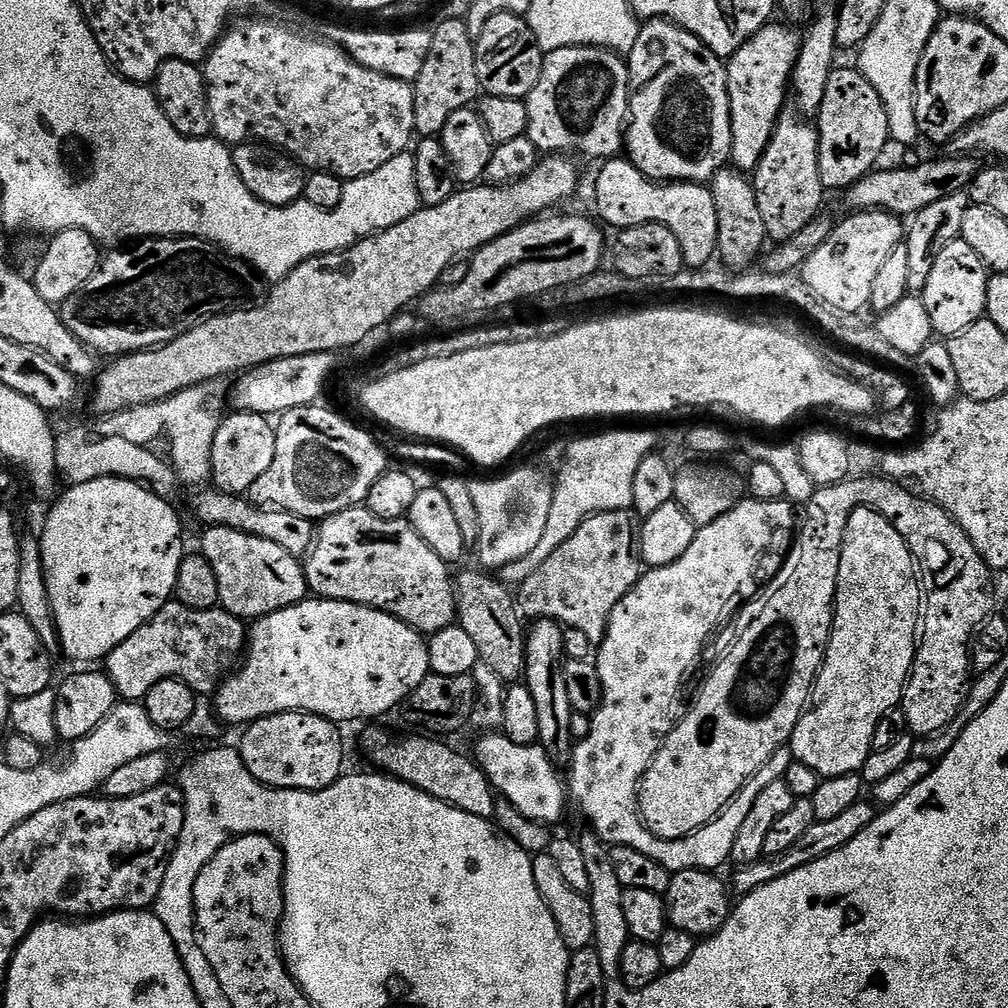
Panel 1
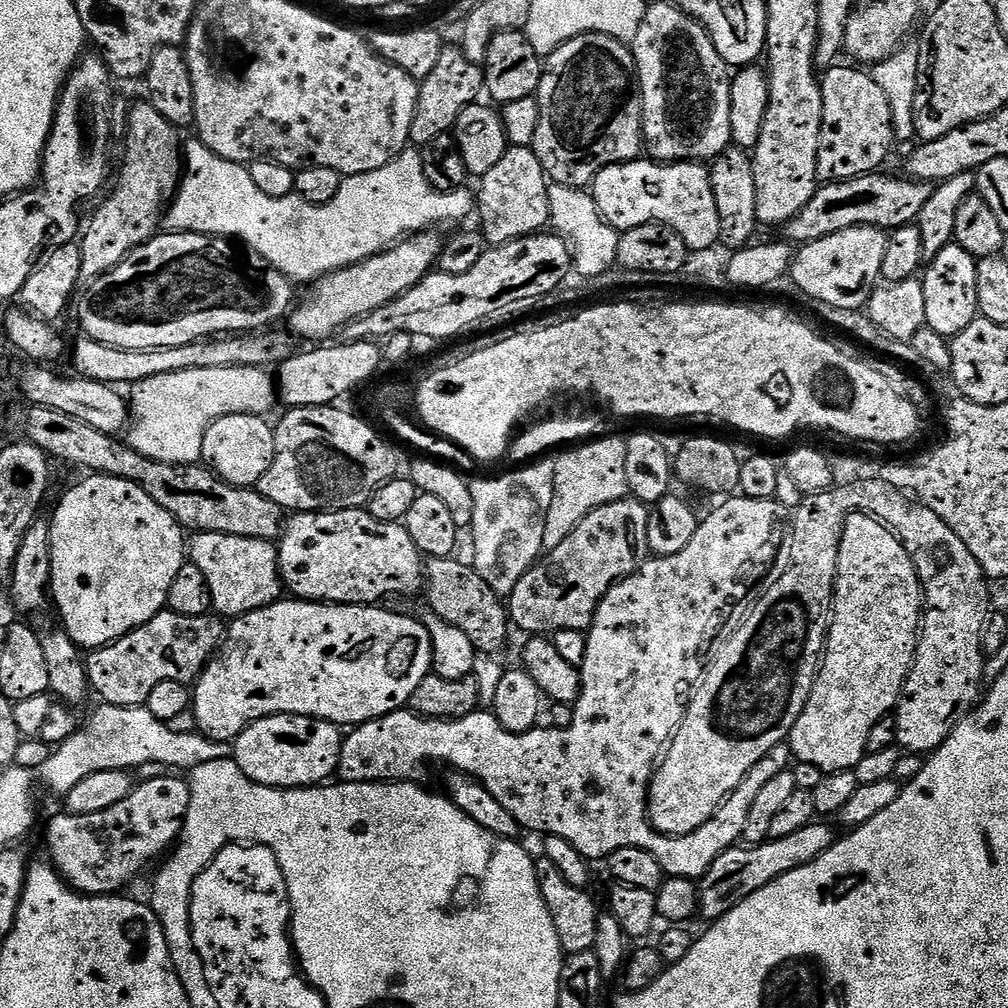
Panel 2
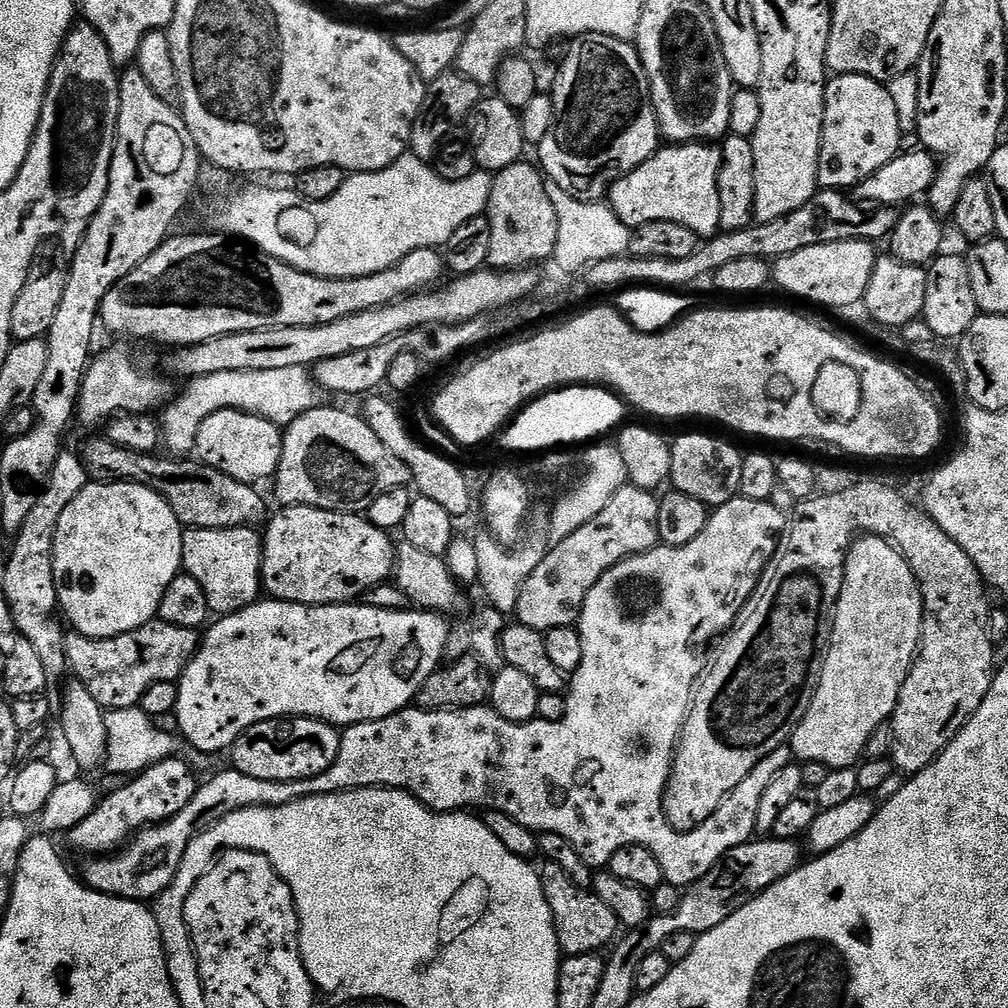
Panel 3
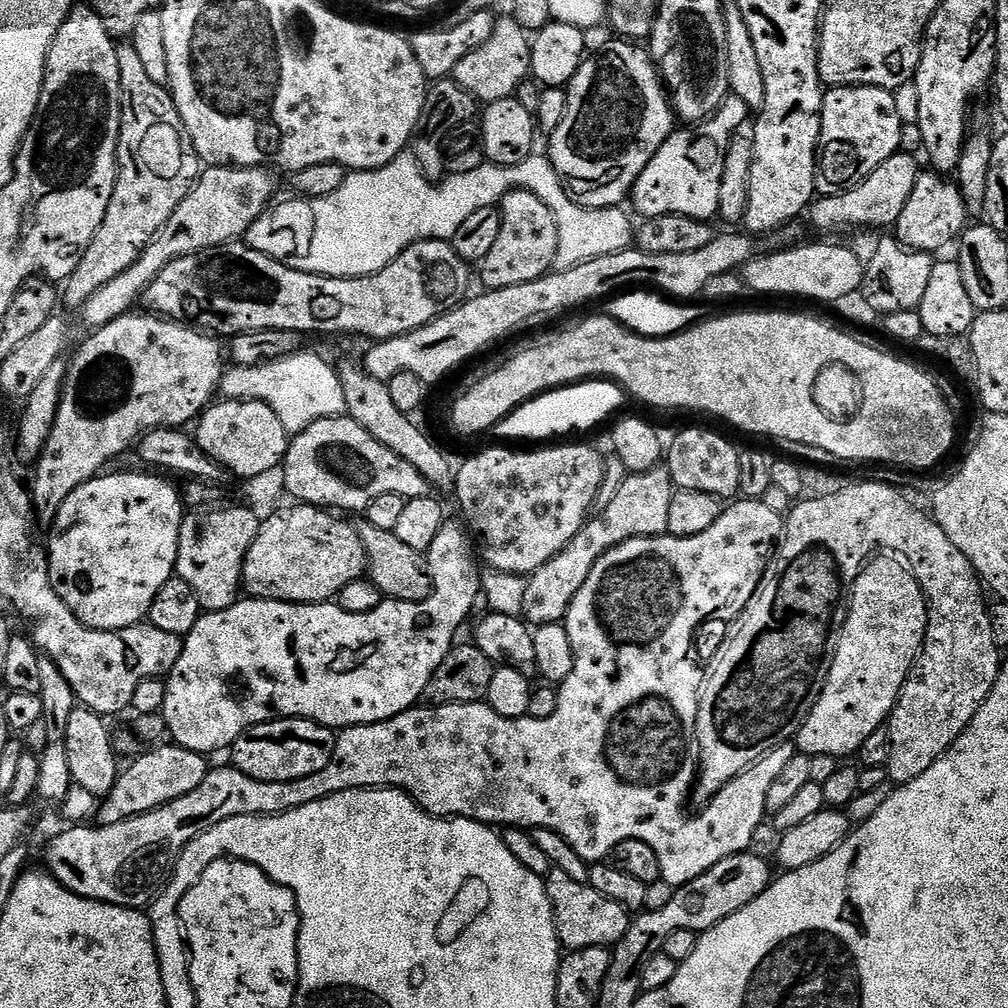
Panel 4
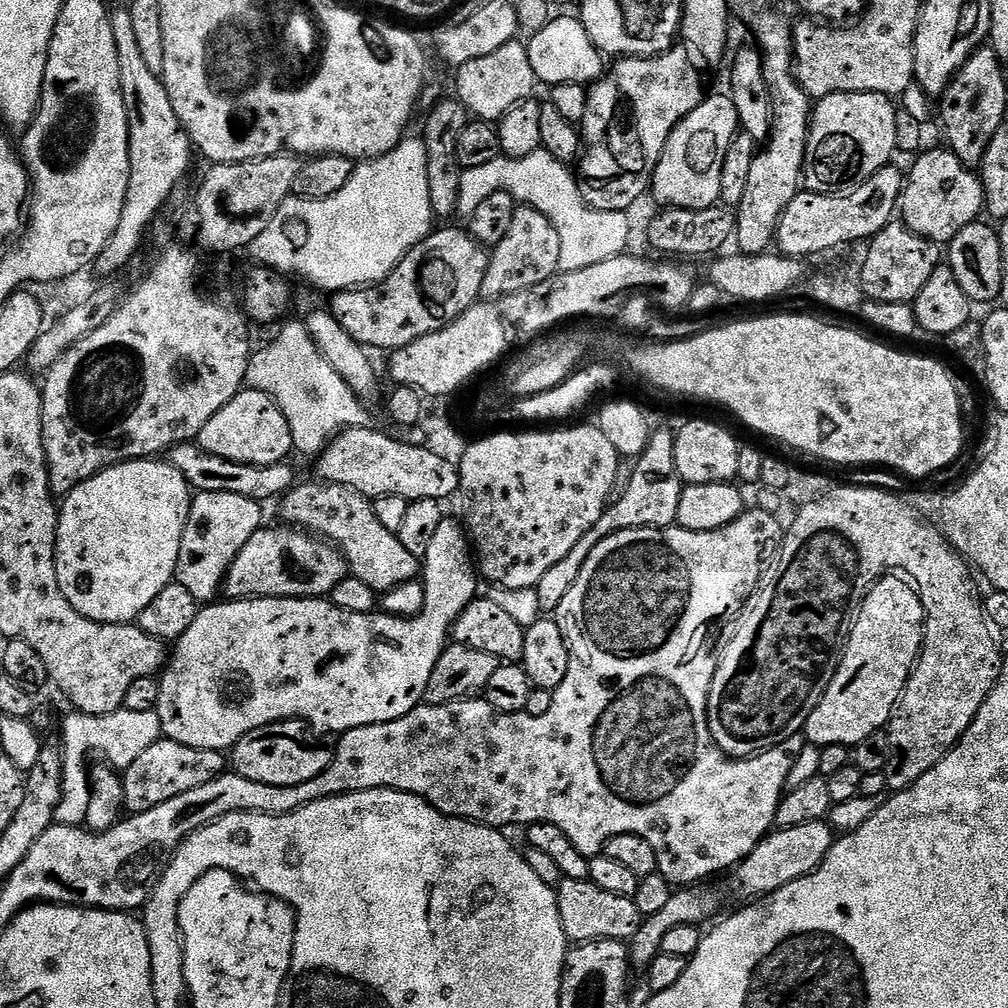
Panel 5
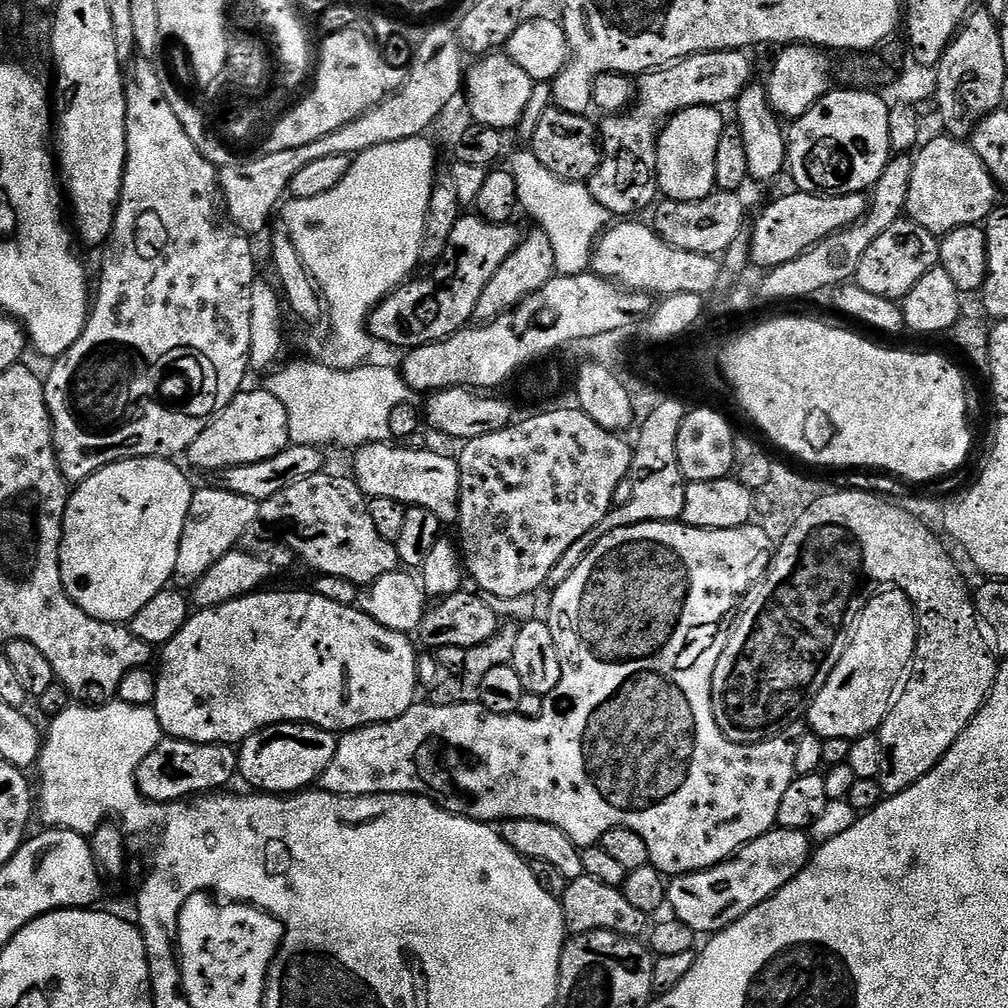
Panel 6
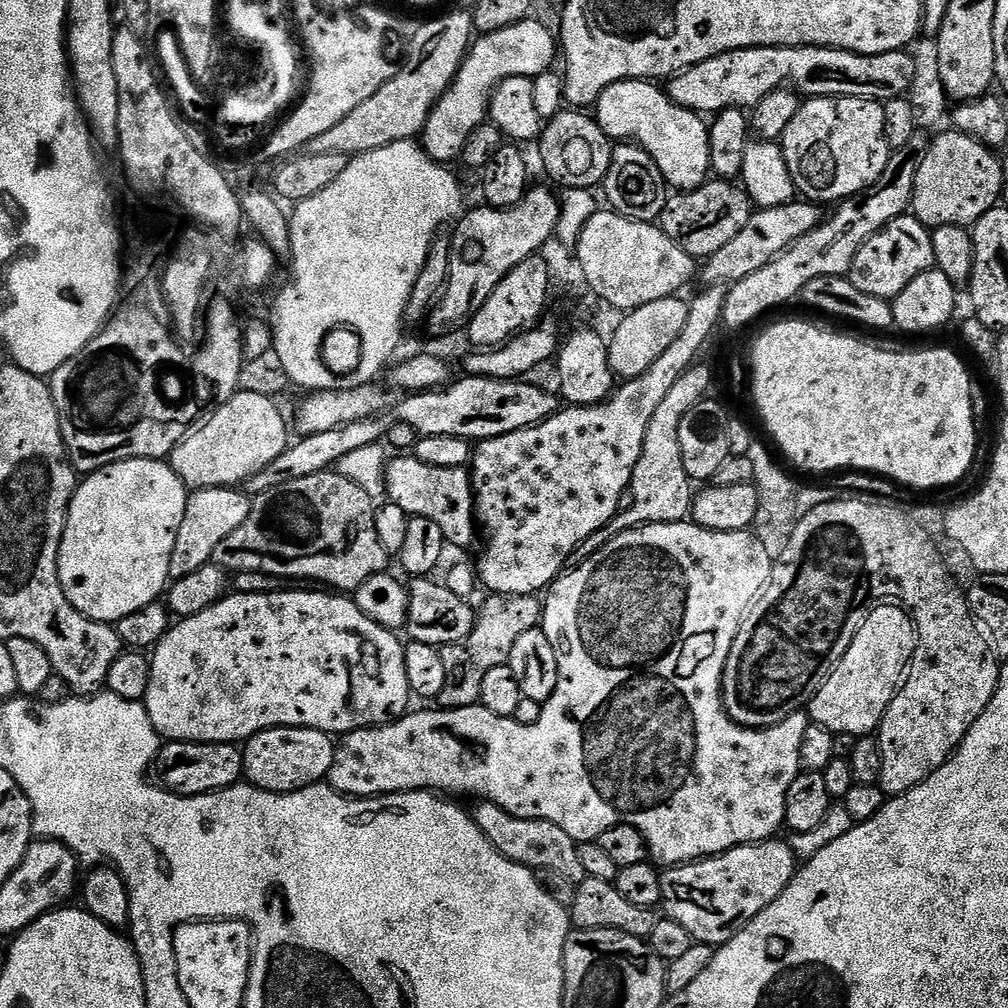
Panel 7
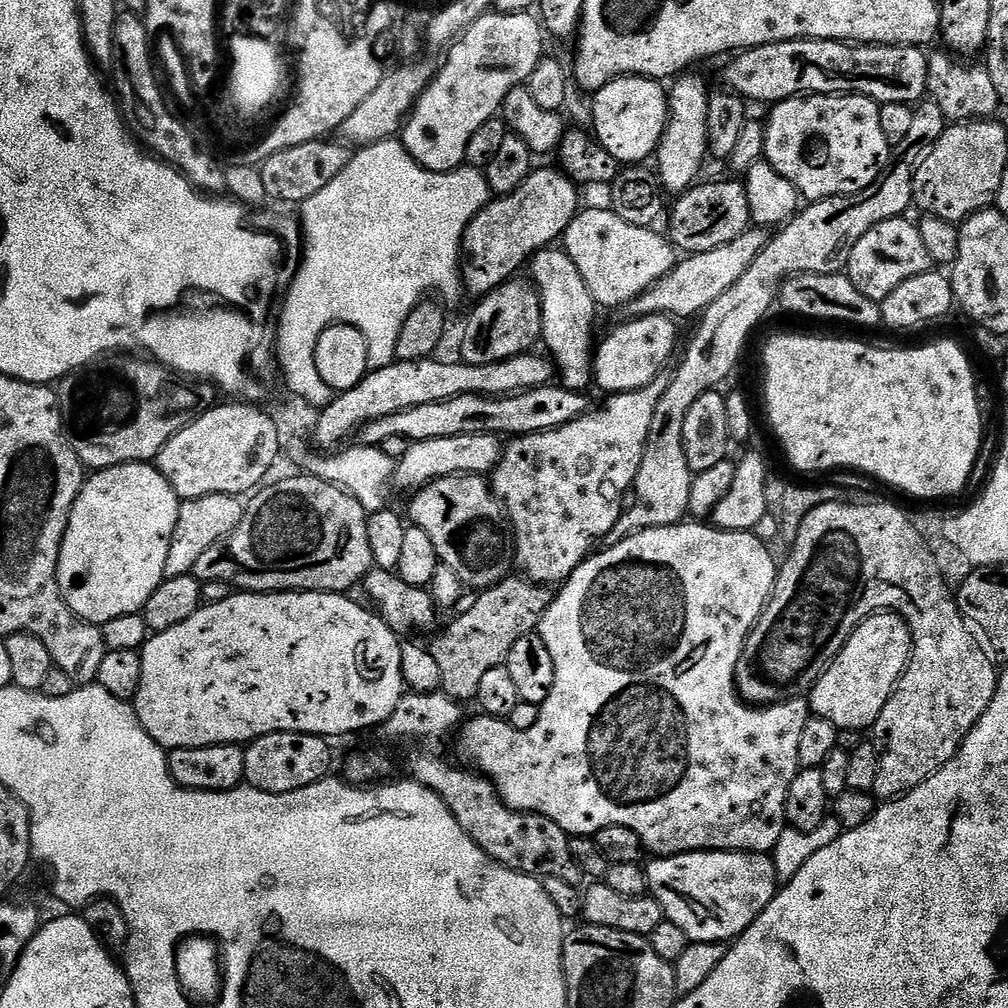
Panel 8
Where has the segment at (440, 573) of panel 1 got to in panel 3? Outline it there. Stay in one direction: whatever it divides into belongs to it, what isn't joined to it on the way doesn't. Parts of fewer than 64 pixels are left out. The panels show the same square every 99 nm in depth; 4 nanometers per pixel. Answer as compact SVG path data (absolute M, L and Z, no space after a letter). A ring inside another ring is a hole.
M289 504L279 510L281 512L267 521L262 532L262 588L271 599L289 600L291 604L346 604L363 597L369 589L385 583L393 575L397 545L392 545L392 540L388 537L391 535L385 529L374 526L363 515L355 512L331 512L305 504Z

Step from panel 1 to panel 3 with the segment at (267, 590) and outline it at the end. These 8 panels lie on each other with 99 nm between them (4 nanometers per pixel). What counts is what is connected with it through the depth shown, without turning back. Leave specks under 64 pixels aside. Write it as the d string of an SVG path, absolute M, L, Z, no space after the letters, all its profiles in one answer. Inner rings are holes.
M255 527L190 528L182 542L183 571L193 576L206 590L206 602L213 614L229 616L257 603L262 596L264 571L264 541Z

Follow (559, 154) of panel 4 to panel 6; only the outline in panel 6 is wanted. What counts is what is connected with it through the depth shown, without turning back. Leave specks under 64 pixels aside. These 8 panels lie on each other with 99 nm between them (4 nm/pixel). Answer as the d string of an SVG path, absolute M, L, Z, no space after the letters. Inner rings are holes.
M744 50L700 52L639 77L640 84L638 80L631 107L612 114L616 116L598 128L602 155L590 179L590 187L594 198L606 206L609 214L616 218L632 218L635 212L651 209L657 203L656 141L662 125L684 108L725 106L735 102L754 80L752 60L748 56L751 55Z

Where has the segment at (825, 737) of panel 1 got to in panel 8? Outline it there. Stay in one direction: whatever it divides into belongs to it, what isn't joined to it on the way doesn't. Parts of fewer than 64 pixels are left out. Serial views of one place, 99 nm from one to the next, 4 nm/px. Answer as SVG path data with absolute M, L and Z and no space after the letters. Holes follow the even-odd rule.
M881 610L863 620L850 634L839 654L832 659L810 693L815 715L834 722L836 728L864 732L882 714L886 702L912 660L912 631L903 616Z

